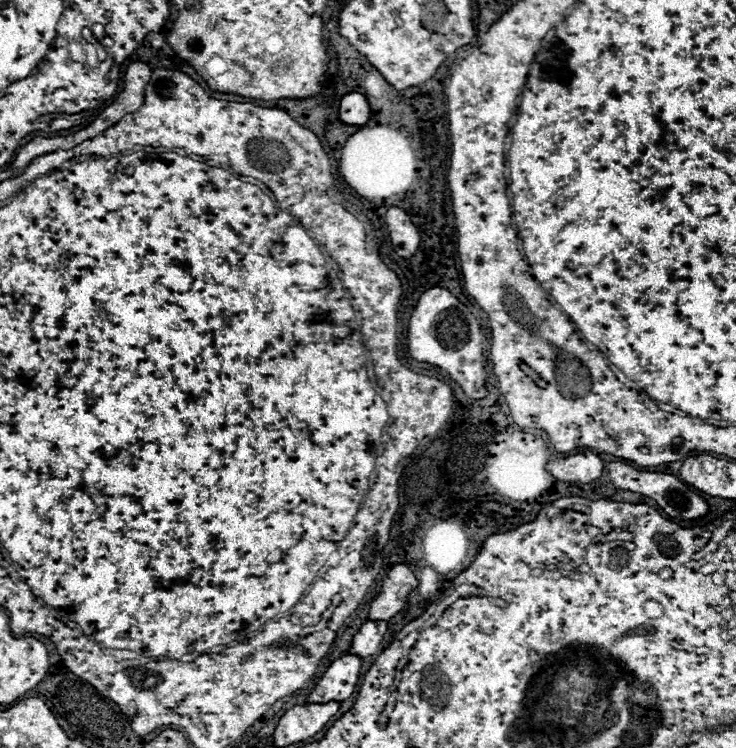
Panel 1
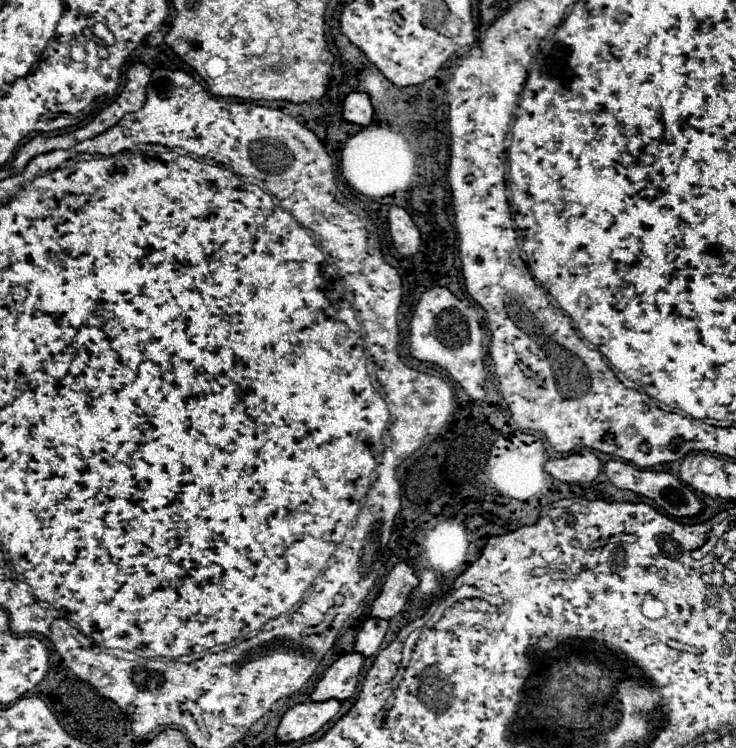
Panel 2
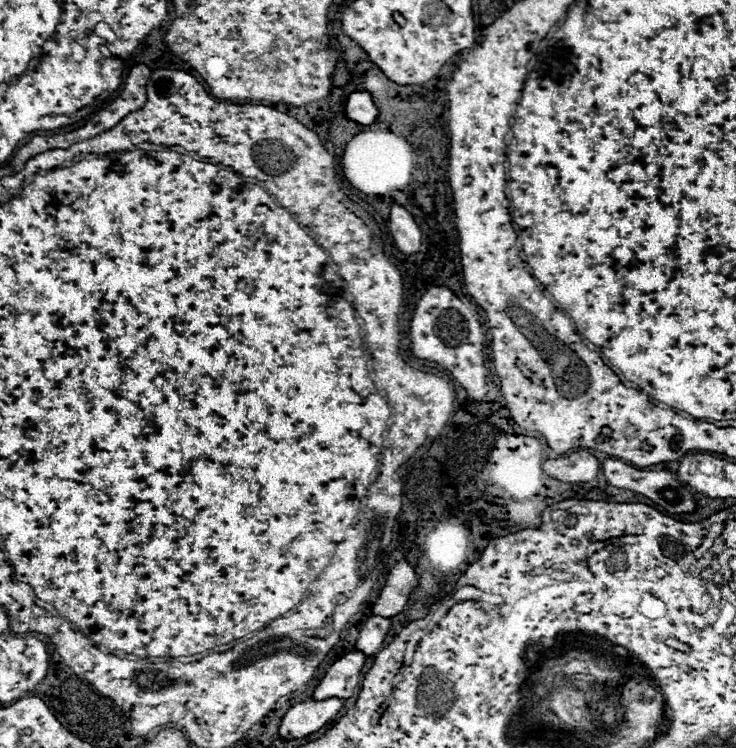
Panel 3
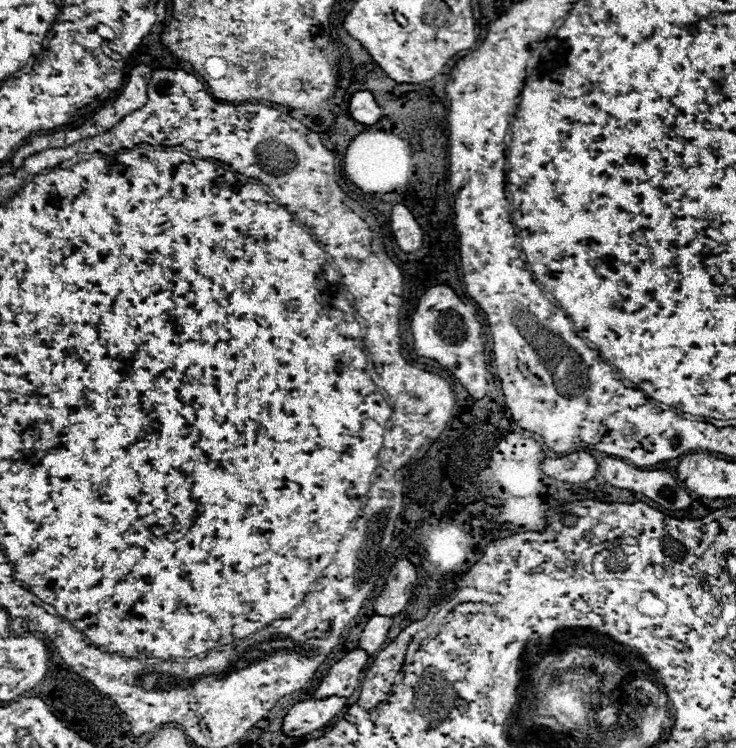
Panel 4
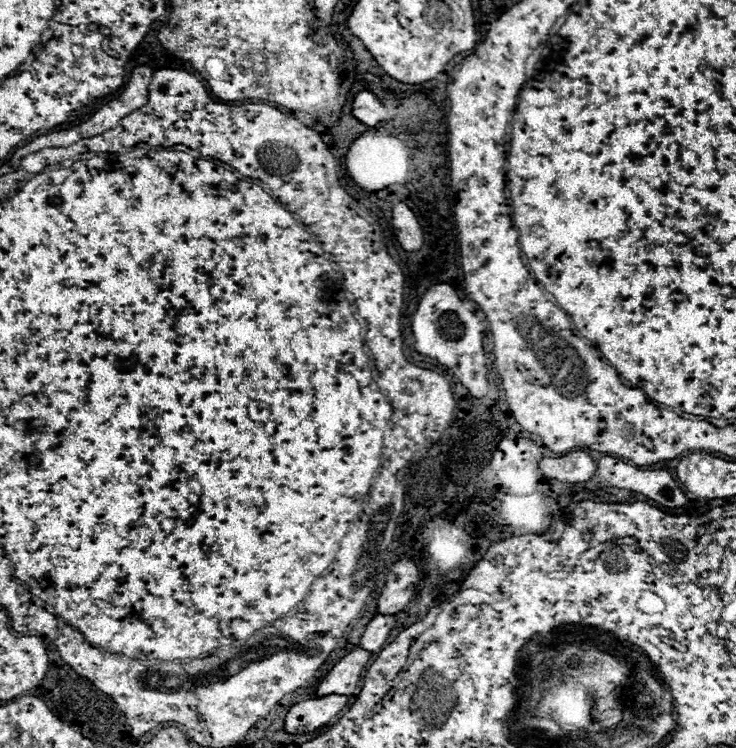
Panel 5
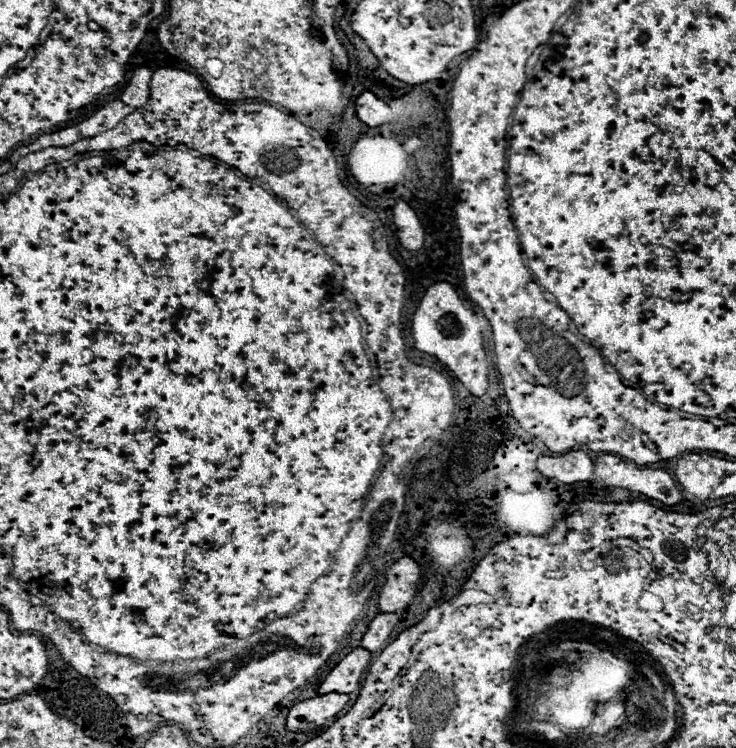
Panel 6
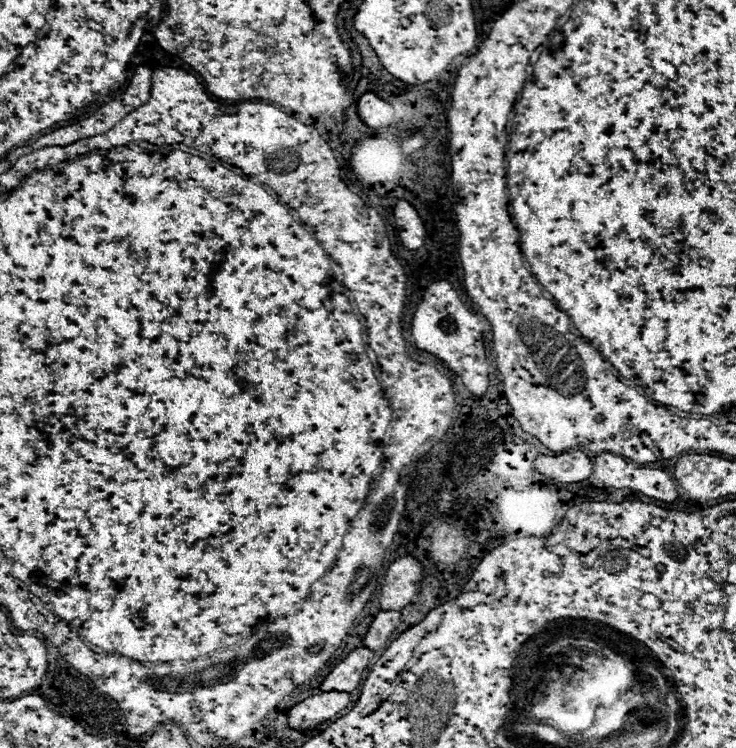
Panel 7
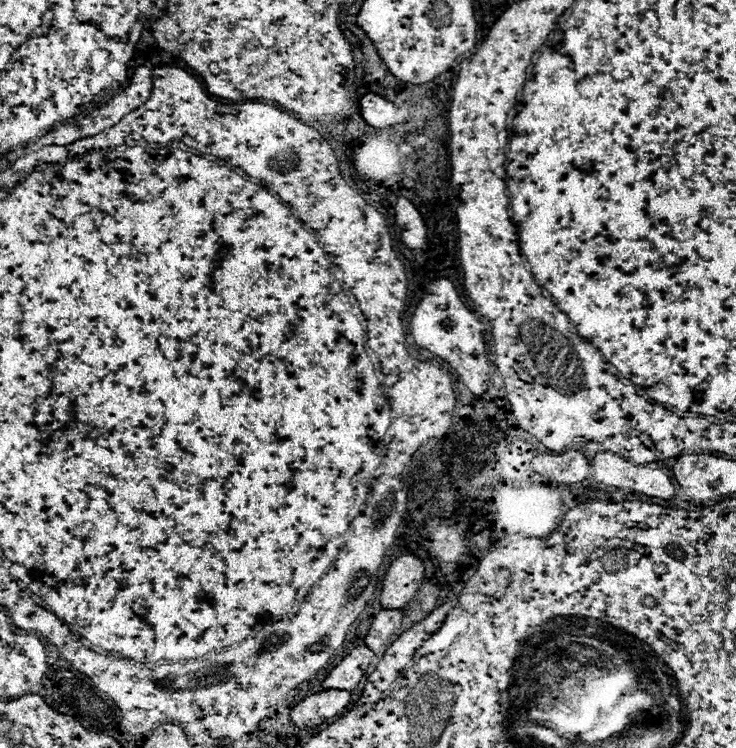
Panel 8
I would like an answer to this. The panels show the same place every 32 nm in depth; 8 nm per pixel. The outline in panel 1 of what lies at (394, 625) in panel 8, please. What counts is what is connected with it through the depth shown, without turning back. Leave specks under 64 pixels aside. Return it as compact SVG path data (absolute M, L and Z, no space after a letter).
M368 620L362 624L362 628L356 632L352 640L352 654L358 654L360 658L368 658L378 652L380 642L388 630L388 622L384 620Z

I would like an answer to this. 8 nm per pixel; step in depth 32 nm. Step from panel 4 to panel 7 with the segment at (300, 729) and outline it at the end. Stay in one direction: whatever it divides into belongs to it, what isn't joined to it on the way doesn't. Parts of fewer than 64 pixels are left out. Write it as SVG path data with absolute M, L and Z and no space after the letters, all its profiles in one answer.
M320 692L316 696L310 696L290 710L288 714L290 728L294 730L314 728L322 722L332 720L348 704L350 704L348 692Z

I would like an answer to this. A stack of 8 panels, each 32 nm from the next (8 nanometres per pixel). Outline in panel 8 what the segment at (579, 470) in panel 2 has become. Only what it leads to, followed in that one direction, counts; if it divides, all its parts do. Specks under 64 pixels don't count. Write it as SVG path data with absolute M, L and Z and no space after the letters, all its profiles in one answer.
M568 450L562 454L538 454L532 460L532 470L538 474L546 474L548 478L560 484L582 482L590 472L588 458L580 452Z

